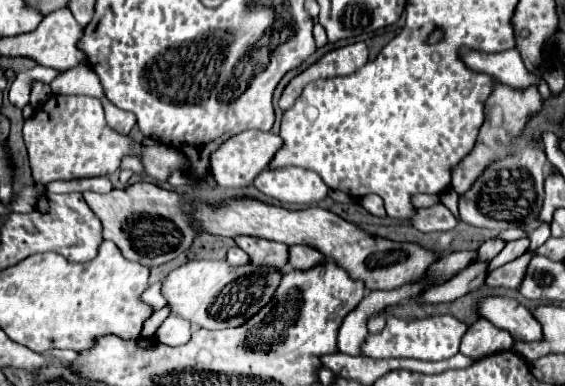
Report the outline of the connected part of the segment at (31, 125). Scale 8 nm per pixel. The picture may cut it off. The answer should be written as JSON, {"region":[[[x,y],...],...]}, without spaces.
{"region":[[[51,95],[51,99],[35,113],[35,117],[25,121],[23,137],[29,151],[33,179],[35,183],[43,185],[55,179],[111,175],[115,169],[119,169],[119,161],[123,155],[137,155],[153,179],[157,179],[159,183],[167,183],[169,173],[179,169],[183,161],[183,153],[175,147],[143,147],[131,137],[113,131],[105,121],[103,105],[97,97]]]}

